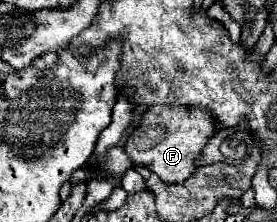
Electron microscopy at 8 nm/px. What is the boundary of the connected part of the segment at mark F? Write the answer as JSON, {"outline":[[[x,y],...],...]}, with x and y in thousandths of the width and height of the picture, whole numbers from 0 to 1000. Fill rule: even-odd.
{"outline":[[[552,477],[531,486],[495,577],[458,622],[444,676],[480,748],[523,748],[603,829],[668,820],[704,757],[711,703],[733,685],[755,622],[783,586],[769,523],[733,486],[653,486],[653,477]]]}

